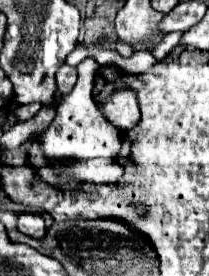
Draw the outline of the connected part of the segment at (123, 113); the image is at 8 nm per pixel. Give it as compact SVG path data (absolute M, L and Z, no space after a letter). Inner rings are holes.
M120 88L104 102L96 102L98 110L120 130L130 130L140 120L140 104L138 94L132 88Z

